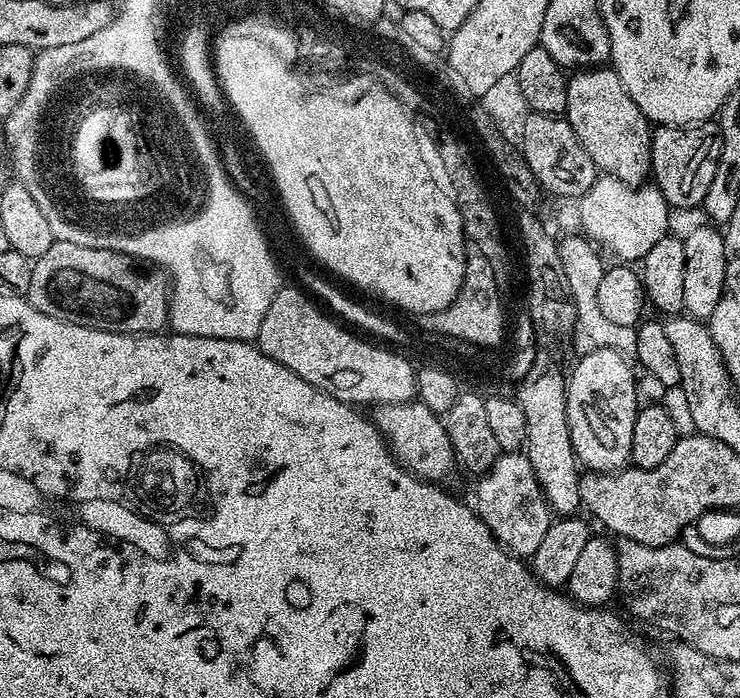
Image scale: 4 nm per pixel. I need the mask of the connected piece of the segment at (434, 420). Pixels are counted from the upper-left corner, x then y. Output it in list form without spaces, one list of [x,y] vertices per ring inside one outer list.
[[[415,399],[405,404],[382,404],[375,409],[374,423],[383,434],[393,458],[404,467],[405,472],[429,482],[445,482],[458,468],[456,451],[444,429],[444,421]]]

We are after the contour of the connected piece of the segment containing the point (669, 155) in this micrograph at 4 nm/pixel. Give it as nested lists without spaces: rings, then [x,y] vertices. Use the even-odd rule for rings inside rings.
[[[705,122],[691,126],[666,124],[652,133],[652,176],[664,200],[673,209],[696,208],[703,205],[706,190],[714,182],[720,157],[720,125]]]

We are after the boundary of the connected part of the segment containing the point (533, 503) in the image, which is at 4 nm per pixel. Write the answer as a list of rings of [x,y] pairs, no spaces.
[[[523,451],[501,454],[479,480],[474,503],[476,515],[494,534],[498,543],[512,555],[531,558],[542,543],[546,530],[550,530],[554,513],[546,502],[534,466],[530,466],[527,455]]]

